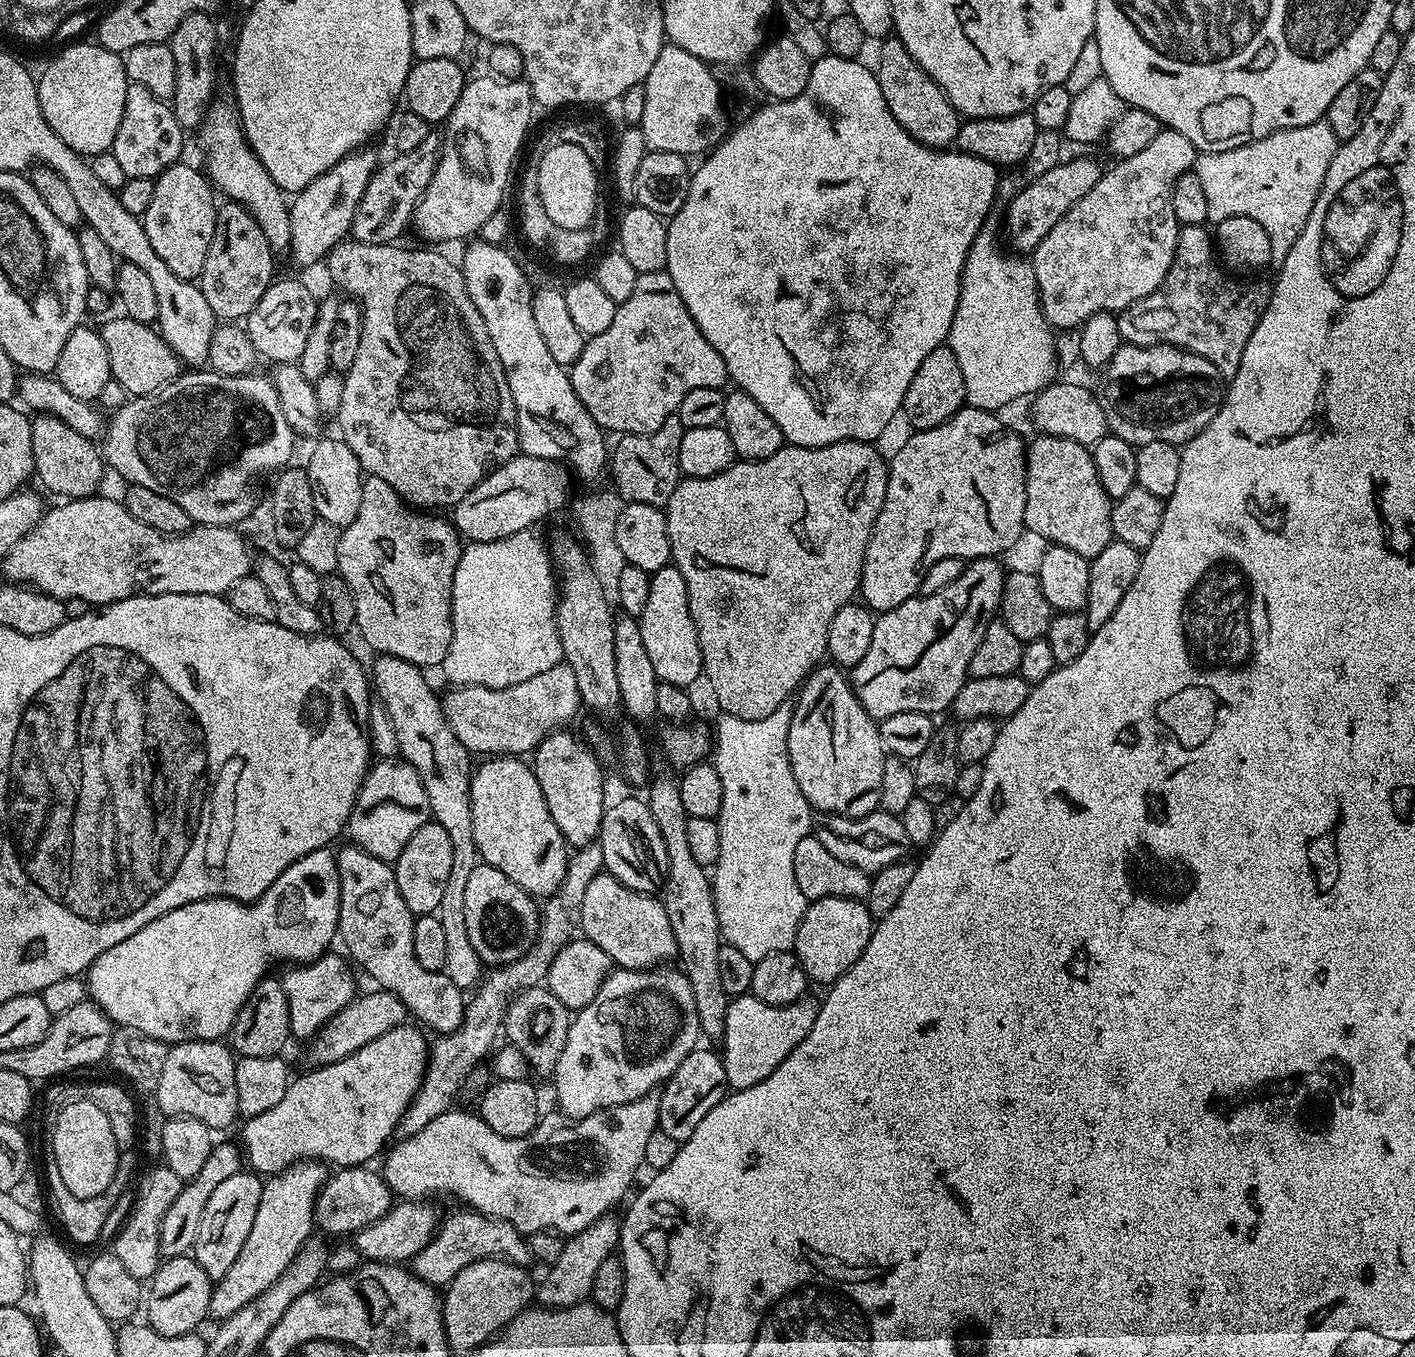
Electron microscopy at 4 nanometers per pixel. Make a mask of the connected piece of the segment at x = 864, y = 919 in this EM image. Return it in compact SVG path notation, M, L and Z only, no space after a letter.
M822 898L809 903L808 909L804 911L802 922L798 926L796 935L795 954L800 959L800 967L807 974L809 981L816 980L823 986L831 986L862 954L862 950L870 942L874 917L868 913L868 905L863 900L851 900L850 898Z

